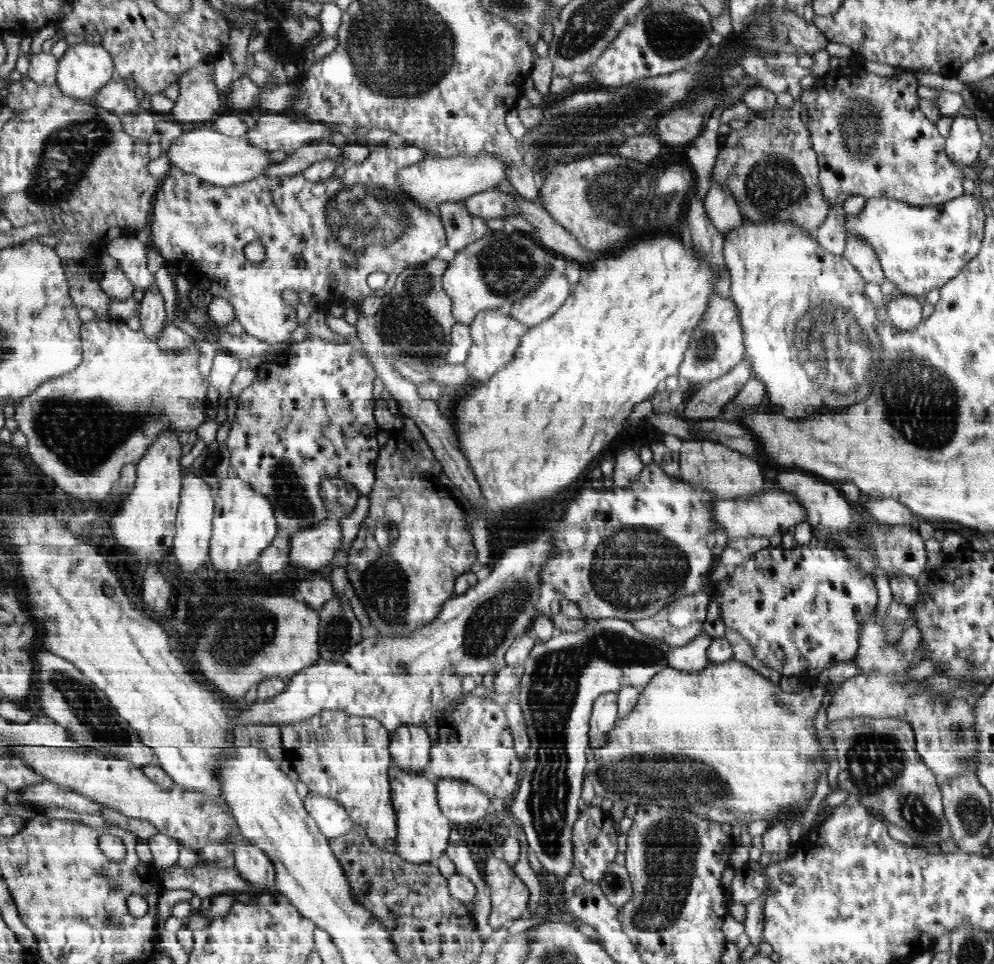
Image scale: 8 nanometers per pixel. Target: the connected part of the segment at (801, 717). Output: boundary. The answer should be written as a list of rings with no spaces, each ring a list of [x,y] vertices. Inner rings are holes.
[[[729,660],[723,664],[707,664],[703,670],[697,672],[681,672],[675,670],[671,666],[667,666],[663,672],[659,672],[657,676],[651,678],[651,682],[639,690],[639,698],[635,708],[627,714],[621,716],[615,730],[609,732],[609,742],[605,742],[605,748],[597,748],[591,750],[593,756],[593,764],[597,768],[597,774],[589,772],[587,778],[593,782],[593,792],[595,796],[609,800],[609,802],[619,802],[623,800],[625,804],[637,804],[637,806],[659,806],[659,808],[687,808],[687,812],[691,814],[699,814],[701,818],[713,820],[717,824],[731,824],[731,826],[749,826],[751,822],[757,820],[777,820],[779,818],[779,810],[789,808],[791,802],[807,802],[813,794],[815,794],[815,784],[817,784],[817,776],[823,772],[823,764],[815,762],[817,754],[823,754],[821,746],[817,744],[815,738],[815,730],[813,730],[813,716],[823,700],[823,696],[827,694],[827,690],[823,686],[815,686],[815,688],[803,688],[797,694],[789,694],[779,690],[779,686],[771,684],[767,678],[763,678],[761,674],[757,674],[753,668],[745,666],[743,662],[737,660]],[[633,756],[659,756],[659,758],[673,758],[673,756],[681,756],[693,762],[623,762],[623,760],[631,760]]]

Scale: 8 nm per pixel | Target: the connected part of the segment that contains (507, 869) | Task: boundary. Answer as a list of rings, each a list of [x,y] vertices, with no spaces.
[[[491,854],[487,862],[485,880],[493,892],[489,914],[489,926],[493,930],[507,928],[517,918],[533,916],[529,912],[529,888],[515,874],[507,860],[501,860]]]

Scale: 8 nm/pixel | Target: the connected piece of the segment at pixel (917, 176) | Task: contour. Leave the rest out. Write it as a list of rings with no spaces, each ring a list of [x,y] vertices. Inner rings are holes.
[[[857,62],[847,64],[847,68],[849,72],[831,70],[827,76],[817,78],[811,88],[801,90],[795,102],[795,106],[803,106],[809,116],[807,130],[811,132],[811,150],[819,154],[819,186],[829,210],[845,204],[851,196],[863,196],[865,200],[887,198],[915,208],[931,208],[963,196],[963,192],[967,192],[963,184],[971,180],[971,172],[951,162],[947,156],[947,136],[939,132],[935,120],[927,120],[919,110],[921,98],[917,98],[917,78],[909,72],[877,76]]]

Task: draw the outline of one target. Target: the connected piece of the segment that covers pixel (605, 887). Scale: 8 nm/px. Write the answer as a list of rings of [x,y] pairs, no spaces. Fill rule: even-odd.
[[[611,864],[607,870],[607,876],[601,880],[601,890],[605,892],[611,906],[617,906],[619,912],[623,912],[625,904],[633,898],[631,890],[631,878],[625,866]]]

